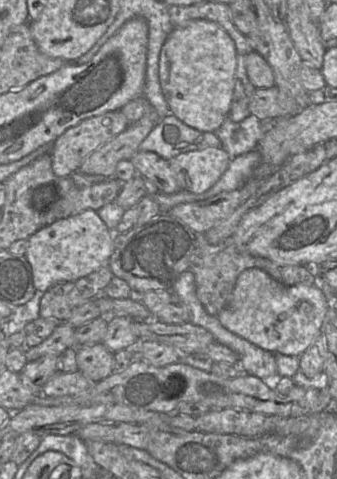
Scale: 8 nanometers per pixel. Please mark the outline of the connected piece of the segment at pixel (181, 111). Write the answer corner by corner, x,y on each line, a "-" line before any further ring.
195,19
175,27
161,47
158,62
159,83
170,114
199,131
217,130
228,118
239,58
245,66
245,57
238,55
234,41
216,22

